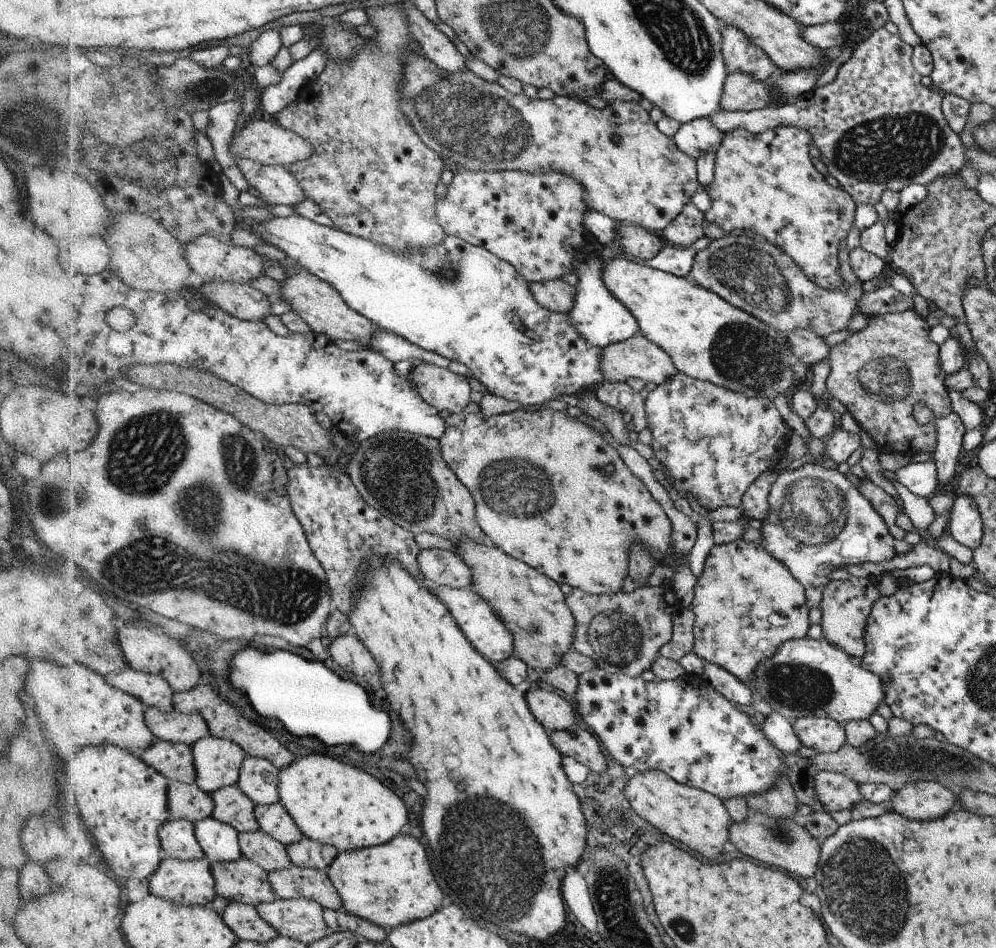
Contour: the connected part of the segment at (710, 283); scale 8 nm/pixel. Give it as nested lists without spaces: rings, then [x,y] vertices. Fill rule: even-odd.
[[[725,234],[723,238],[714,240],[704,249],[697,251],[691,274],[696,282],[706,290],[721,295],[723,299],[733,303],[735,307],[746,311],[754,318],[774,327],[777,331],[786,334],[792,329],[806,329],[824,339],[829,334],[847,328],[848,321],[859,312],[857,302],[864,294],[862,283],[849,263],[849,252],[842,254],[842,268],[844,268],[844,278],[846,278],[845,289],[826,290],[810,279],[801,266],[798,266],[798,263],[794,262],[794,259],[790,258],[785,250],[782,250],[782,247],[774,246],[767,240],[758,242],[756,238],[750,238],[745,234],[739,236]]]

